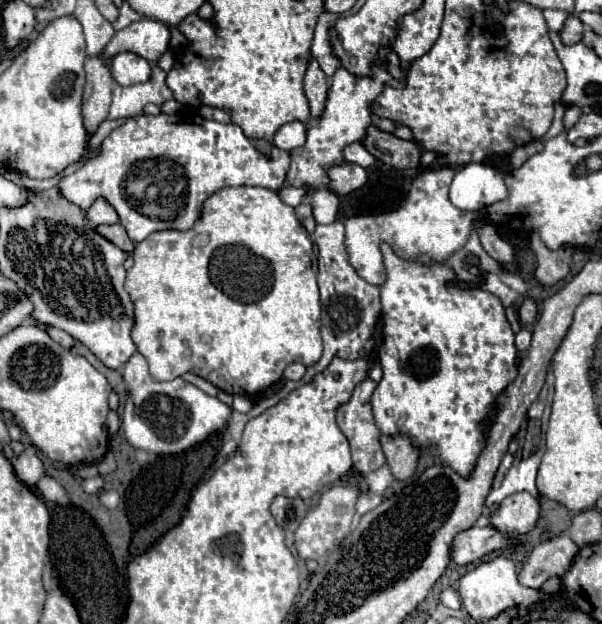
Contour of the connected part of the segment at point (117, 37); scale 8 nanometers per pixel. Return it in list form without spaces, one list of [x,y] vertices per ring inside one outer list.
[[[145,17],[117,31],[109,45],[103,49],[103,55],[113,57],[121,51],[133,51],[147,59],[149,63],[157,63],[161,55],[167,51],[169,41],[171,41],[169,27],[161,21]]]

